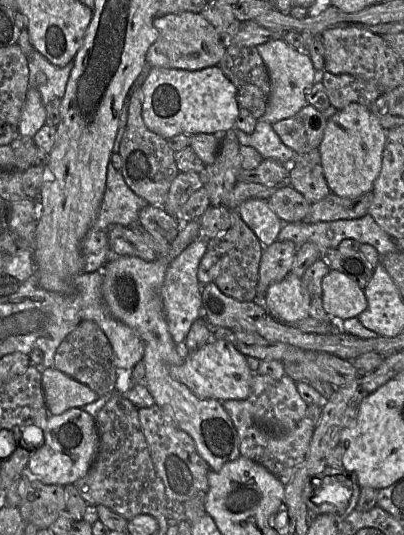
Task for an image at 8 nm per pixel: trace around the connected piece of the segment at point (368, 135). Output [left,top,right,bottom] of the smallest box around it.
[318,103,386,198]

